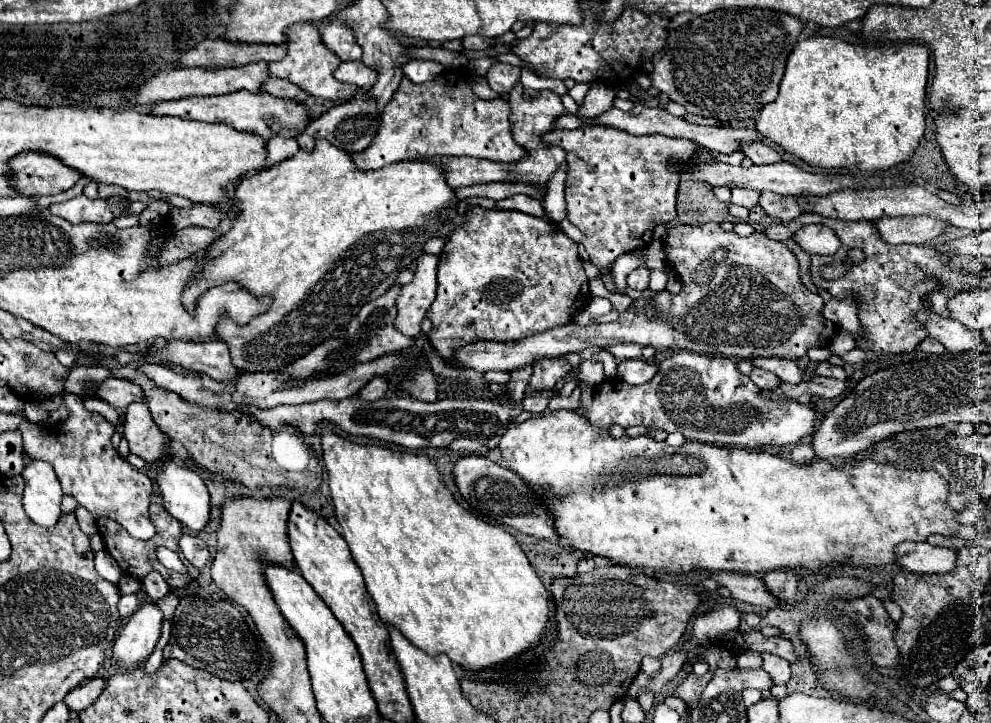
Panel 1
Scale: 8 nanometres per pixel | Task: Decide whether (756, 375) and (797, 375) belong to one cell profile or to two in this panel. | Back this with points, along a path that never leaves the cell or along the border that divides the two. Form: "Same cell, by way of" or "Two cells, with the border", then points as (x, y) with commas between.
Two cells, with the border (754, 367), (762, 368), (768, 370), (769, 372), (773, 372), (773, 374), (776, 374), (782, 381)

